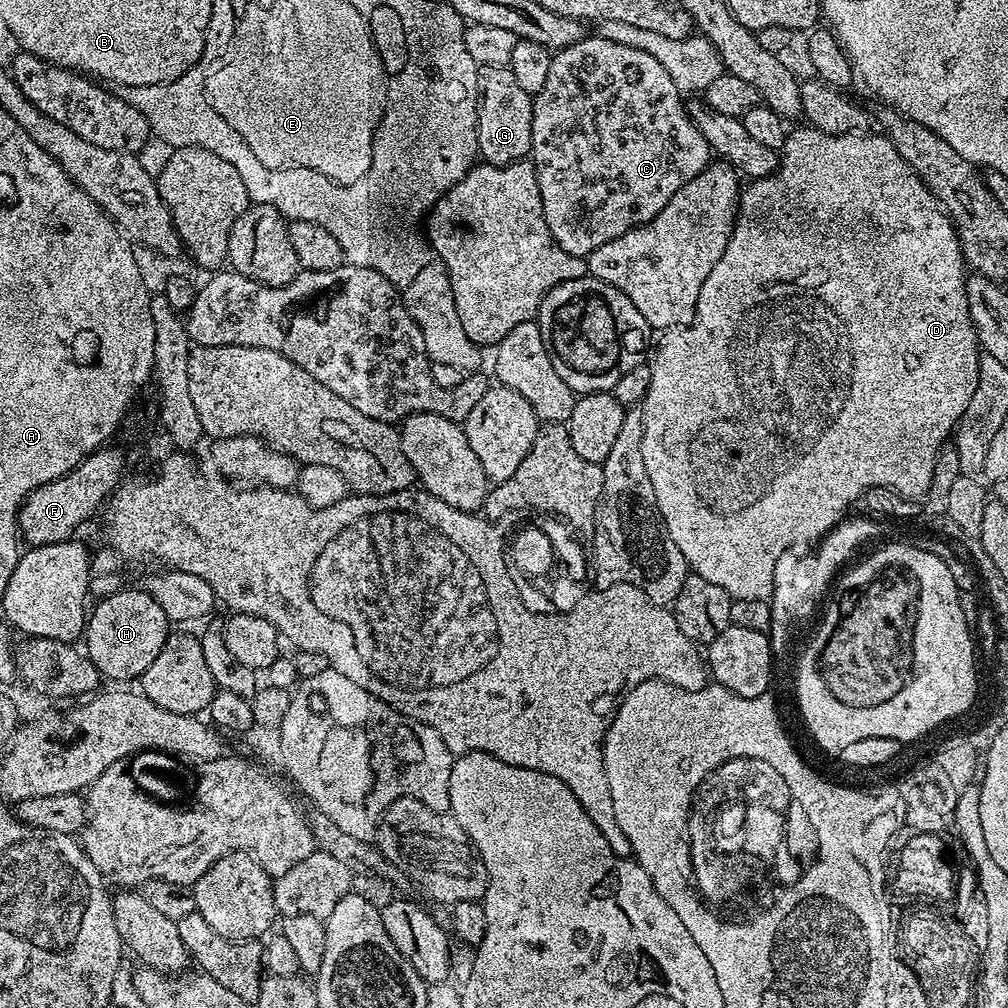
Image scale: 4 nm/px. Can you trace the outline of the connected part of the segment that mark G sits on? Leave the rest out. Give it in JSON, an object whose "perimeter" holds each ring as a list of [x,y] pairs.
{"perimeter":[[[480,68],[478,71],[478,106],[476,107],[476,146],[478,156],[483,163],[493,164],[501,168],[507,164],[512,164],[516,160],[523,160],[532,151],[532,101],[534,97],[526,94],[526,90],[522,90],[522,86],[518,86],[518,82],[514,79],[514,74],[507,68]]]}

